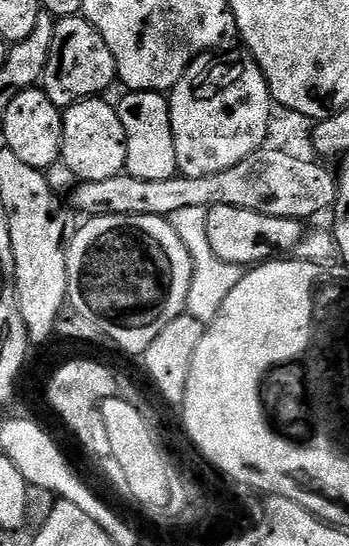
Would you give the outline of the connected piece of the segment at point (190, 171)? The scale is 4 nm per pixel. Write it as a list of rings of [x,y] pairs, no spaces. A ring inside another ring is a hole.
[[[227,53],[203,54],[169,92],[177,164],[184,178],[225,172],[265,143],[273,103],[271,89],[250,54]]]

